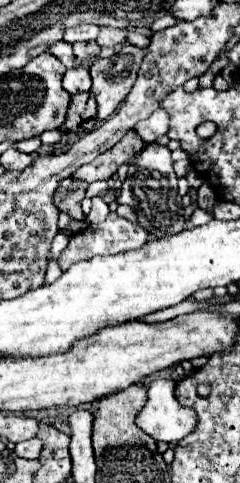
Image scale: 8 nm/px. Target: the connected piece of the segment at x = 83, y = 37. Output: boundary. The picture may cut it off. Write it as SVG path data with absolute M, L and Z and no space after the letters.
M80 24L80 26L74 26L74 28L68 28L64 32L64 40L74 44L74 42L88 42L88 40L94 40L98 36L100 28L98 26L90 26L90 24Z

